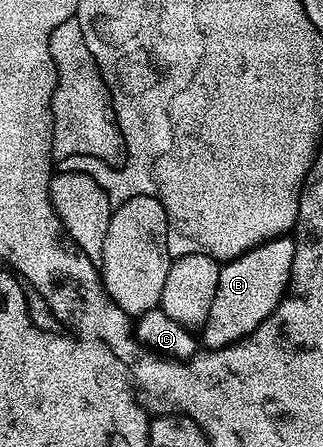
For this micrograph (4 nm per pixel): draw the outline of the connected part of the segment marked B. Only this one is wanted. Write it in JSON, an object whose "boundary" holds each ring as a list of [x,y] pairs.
{"boundary":[[[282,231],[282,235],[268,242],[262,242],[244,254],[216,261],[216,283],[214,283],[212,299],[204,319],[200,321],[200,347],[204,357],[213,357],[216,353],[224,353],[224,349],[236,349],[236,345],[242,345],[242,333],[248,333],[252,329],[244,323],[250,317],[254,317],[254,303],[256,299],[262,299],[264,281],[270,285],[270,303],[272,303],[270,309],[280,305],[282,299],[280,281],[282,277],[284,281],[290,279],[292,257],[295,255],[294,239],[296,239],[294,231]]]}

